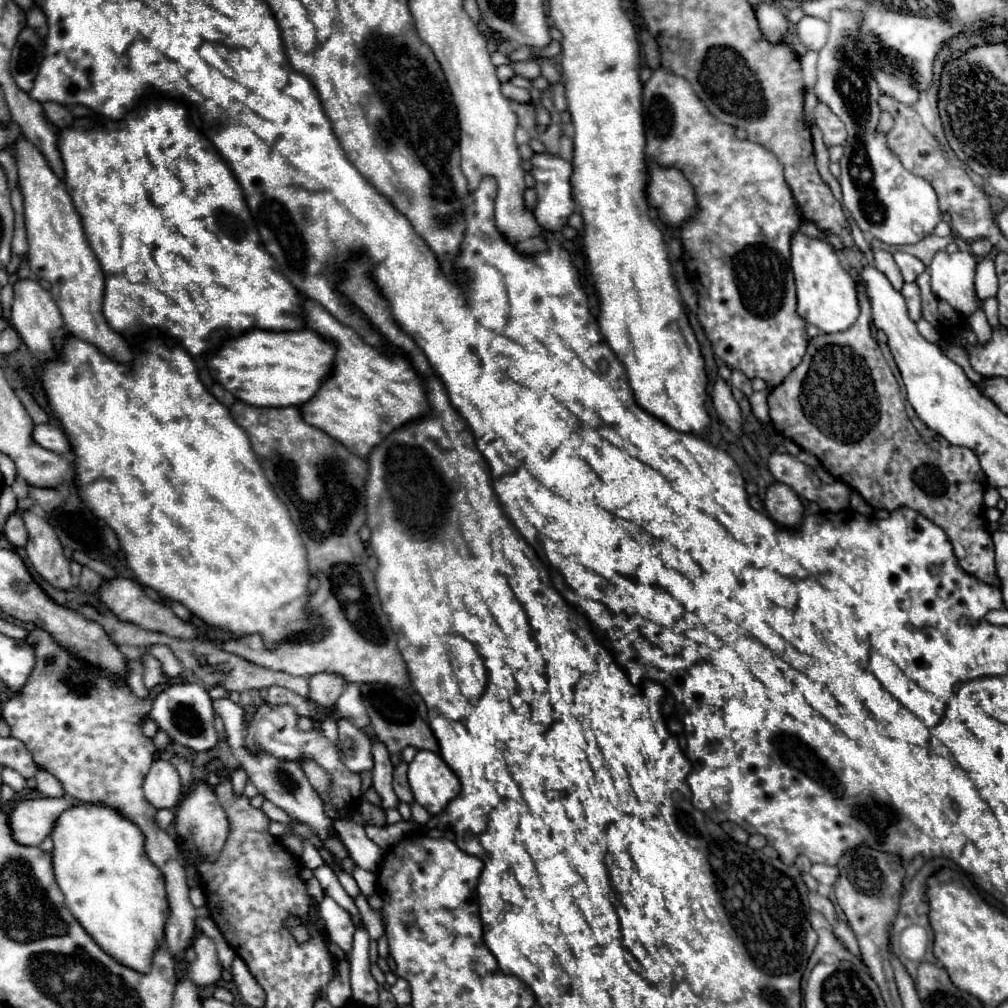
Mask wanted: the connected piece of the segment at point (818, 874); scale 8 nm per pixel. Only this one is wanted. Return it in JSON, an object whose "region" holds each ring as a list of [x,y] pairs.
{"region":[[[812,864],[810,874],[820,882],[820,884],[828,884],[832,886],[838,878],[838,868],[836,866],[824,866],[824,864]]]}

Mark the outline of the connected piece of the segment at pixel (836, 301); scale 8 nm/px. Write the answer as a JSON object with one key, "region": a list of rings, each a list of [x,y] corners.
{"region":[[[802,232],[792,234],[792,258],[790,266],[796,278],[798,290],[798,314],[808,322],[818,326],[822,332],[842,332],[848,330],[858,318],[856,282],[840,264],[836,250],[824,238],[812,238]]]}

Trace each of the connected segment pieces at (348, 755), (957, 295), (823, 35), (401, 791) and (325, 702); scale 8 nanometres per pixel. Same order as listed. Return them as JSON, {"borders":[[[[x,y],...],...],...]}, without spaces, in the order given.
{"borders":[[[[338,720],[338,752],[340,760],[352,772],[364,772],[372,768],[372,754],[370,754],[370,736],[356,728],[350,720]]],[[[936,252],[928,272],[932,276],[932,292],[962,316],[968,318],[984,306],[984,300],[976,296],[976,288],[972,288],[976,260],[970,252]]],[[[804,16],[796,24],[796,32],[798,32],[800,42],[808,50],[820,50],[826,44],[826,38],[828,38],[828,22],[822,20],[822,18]]],[[[402,760],[396,768],[394,768],[394,792],[396,796],[402,800],[402,802],[412,802],[414,796],[412,796],[412,790],[408,786],[408,778],[406,778],[406,772],[408,772],[408,764]]],[[[320,672],[310,678],[310,702],[316,704],[318,710],[332,708],[336,698],[342,694],[346,680],[340,674]]]]}

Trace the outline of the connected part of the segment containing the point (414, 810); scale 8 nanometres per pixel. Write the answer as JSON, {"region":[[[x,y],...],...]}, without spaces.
{"region":[[[417,802],[410,804],[411,806],[411,818],[421,825],[425,825],[430,821],[432,816],[427,812],[425,808],[420,806]]]}

